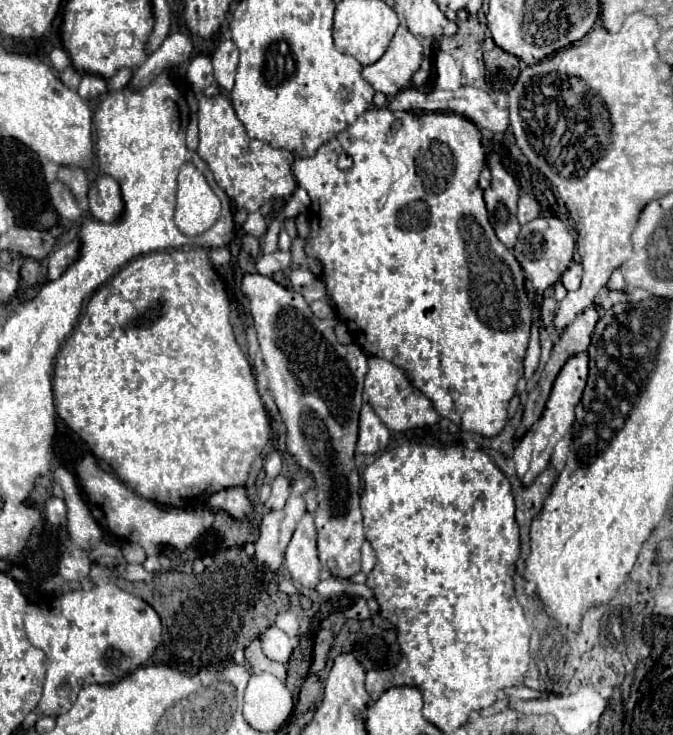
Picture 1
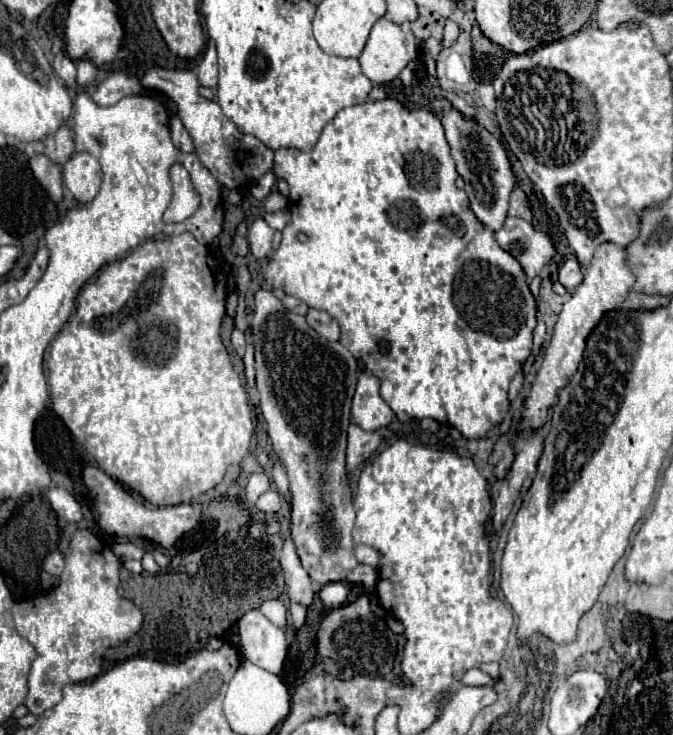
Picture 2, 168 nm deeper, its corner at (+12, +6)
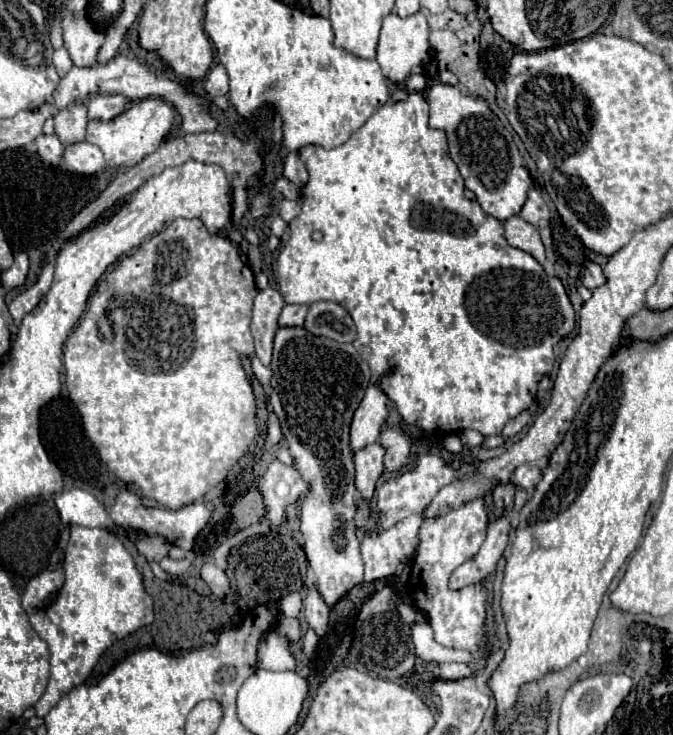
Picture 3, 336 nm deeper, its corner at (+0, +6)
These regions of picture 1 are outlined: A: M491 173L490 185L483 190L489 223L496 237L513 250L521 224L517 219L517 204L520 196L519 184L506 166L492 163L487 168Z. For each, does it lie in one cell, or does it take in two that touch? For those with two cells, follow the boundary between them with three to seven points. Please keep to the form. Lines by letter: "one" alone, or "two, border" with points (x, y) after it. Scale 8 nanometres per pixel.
A: one

